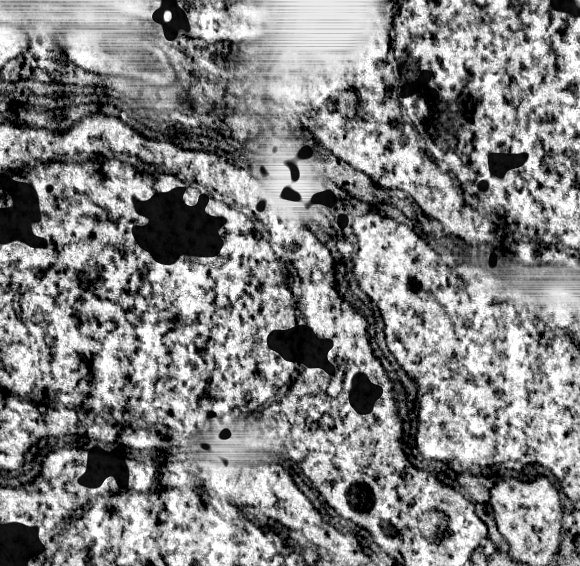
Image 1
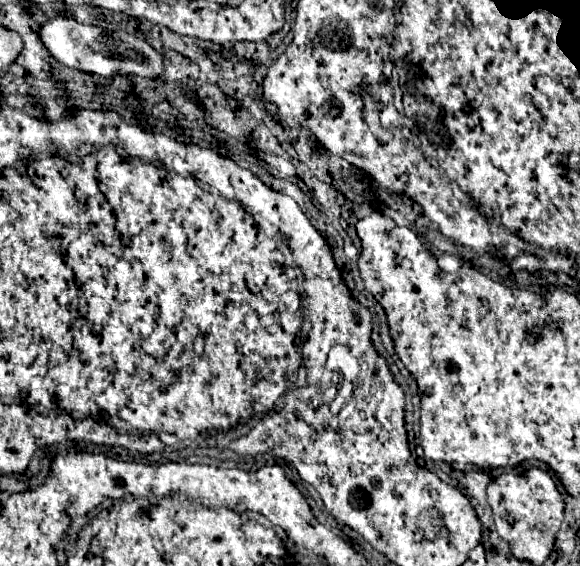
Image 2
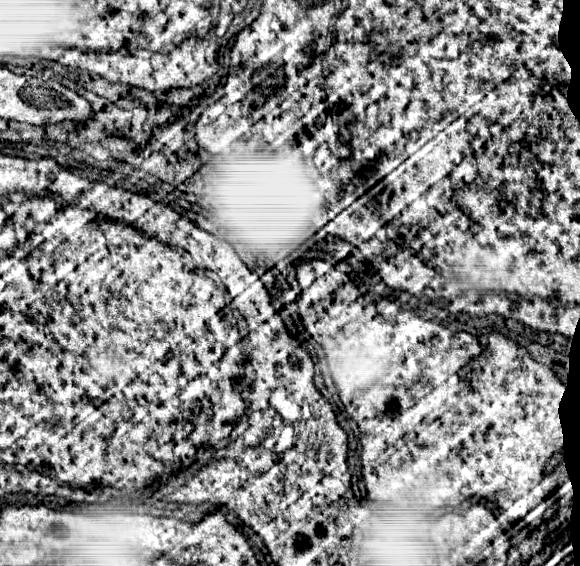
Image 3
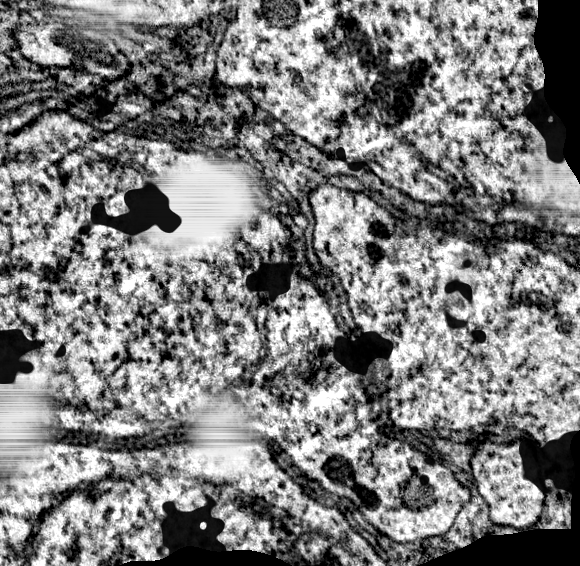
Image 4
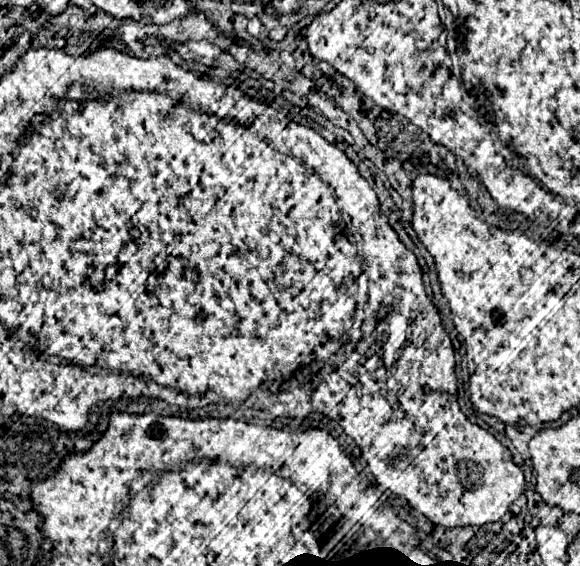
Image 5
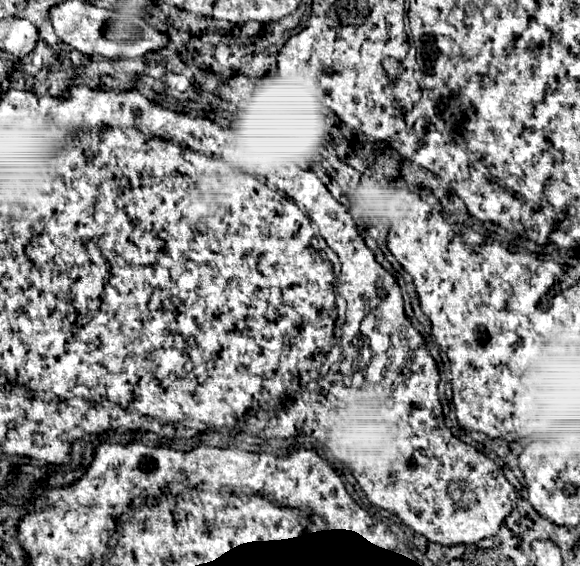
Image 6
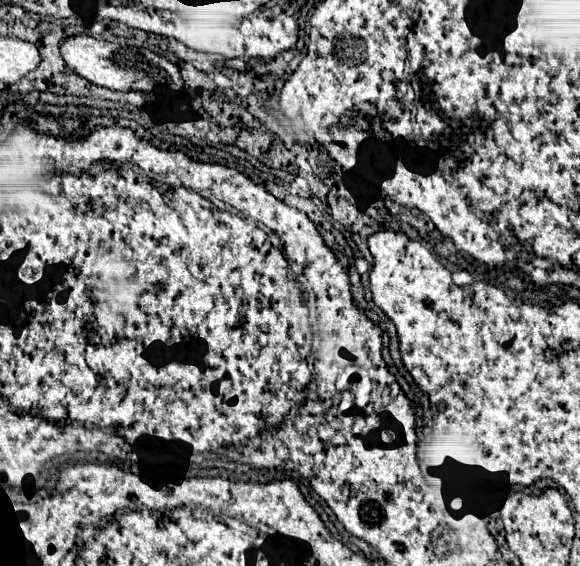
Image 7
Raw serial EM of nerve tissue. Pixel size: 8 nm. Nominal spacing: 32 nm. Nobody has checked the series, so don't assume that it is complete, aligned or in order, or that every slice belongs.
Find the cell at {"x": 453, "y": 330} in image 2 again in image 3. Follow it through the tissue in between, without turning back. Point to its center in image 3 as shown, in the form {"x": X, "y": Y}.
{"x": 444, "y": 416}

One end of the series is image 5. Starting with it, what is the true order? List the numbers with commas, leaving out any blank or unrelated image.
5, 6, 3, 2, 7, 1, 4

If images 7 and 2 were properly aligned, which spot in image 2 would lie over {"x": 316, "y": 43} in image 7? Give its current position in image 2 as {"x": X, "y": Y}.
{"x": 301, "y": 27}

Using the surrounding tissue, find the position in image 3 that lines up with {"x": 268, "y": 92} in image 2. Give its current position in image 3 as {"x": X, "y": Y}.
{"x": 202, "y": 138}

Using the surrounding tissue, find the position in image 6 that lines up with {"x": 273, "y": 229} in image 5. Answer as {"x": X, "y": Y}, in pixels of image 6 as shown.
{"x": 251, "y": 256}

